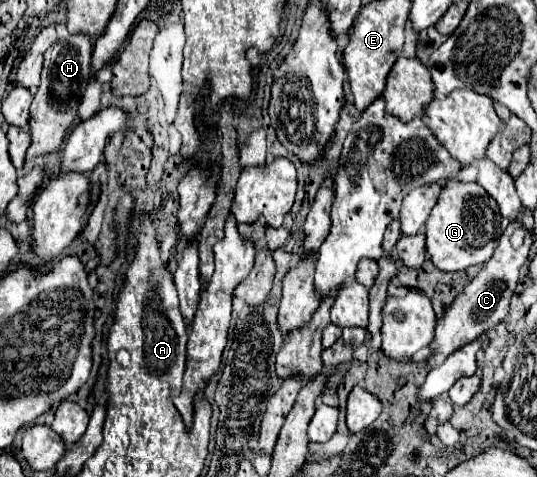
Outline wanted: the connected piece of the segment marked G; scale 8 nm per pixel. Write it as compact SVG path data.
M448 181L426 221L426 251L440 271L462 271L470 265L484 265L502 235L498 203L478 185Z

